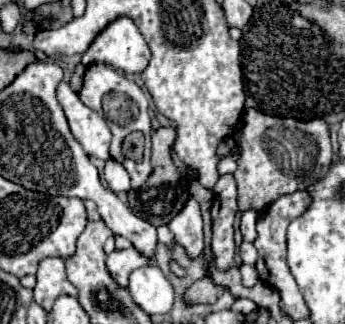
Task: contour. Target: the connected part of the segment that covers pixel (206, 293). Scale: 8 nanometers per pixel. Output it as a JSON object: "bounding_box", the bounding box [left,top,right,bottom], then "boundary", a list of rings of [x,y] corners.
{"bounding_box":[183,278,225,304],"boundary":[[[201,278],[197,280],[193,286],[189,286],[183,294],[185,302],[207,302],[207,304],[215,304],[217,298],[225,292],[225,288],[215,286],[211,282],[211,278]]]}

